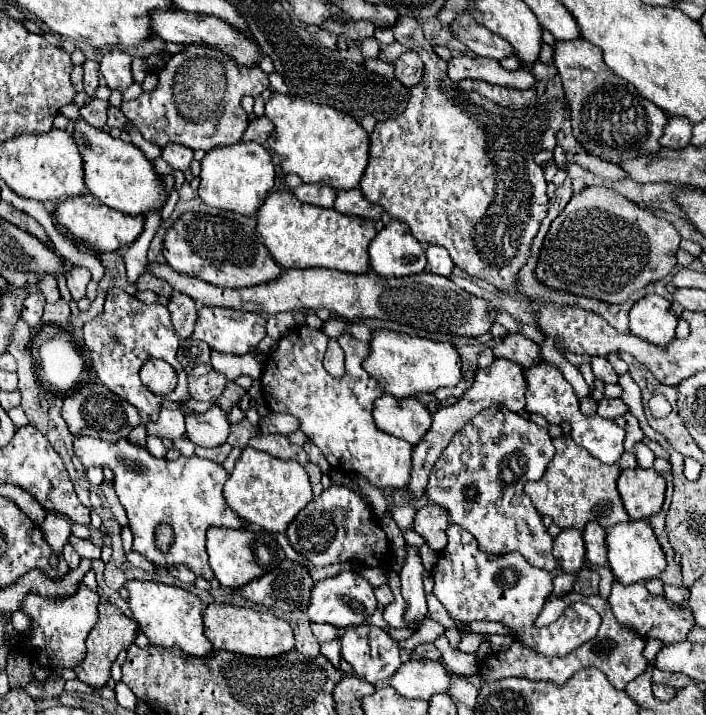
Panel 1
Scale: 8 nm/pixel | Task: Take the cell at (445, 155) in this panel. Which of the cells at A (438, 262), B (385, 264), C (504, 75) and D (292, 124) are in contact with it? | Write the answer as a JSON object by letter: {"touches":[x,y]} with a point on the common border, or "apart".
{"A":{"touches":[446,249]},"B":{"touches":[411,231]},"C":{"touches":[448,74]},"D":{"touches":[368,159]}}

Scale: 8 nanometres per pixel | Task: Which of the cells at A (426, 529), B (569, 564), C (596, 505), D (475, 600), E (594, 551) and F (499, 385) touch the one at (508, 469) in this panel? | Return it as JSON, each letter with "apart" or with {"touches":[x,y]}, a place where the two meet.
{"A":{"touches":[444,509]},"B":{"touches":[554,558]},"C":{"touches":[539,479]},"D":{"touches":[500,553]},"E":"apart","F":{"touches":[460,429]}}

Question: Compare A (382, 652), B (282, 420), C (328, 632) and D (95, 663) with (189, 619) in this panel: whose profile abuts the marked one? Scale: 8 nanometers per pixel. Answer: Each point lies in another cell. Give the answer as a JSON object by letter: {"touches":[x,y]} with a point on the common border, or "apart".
{"A":"apart","B":"apart","C":"apart","D":{"touches":[137,624]}}

